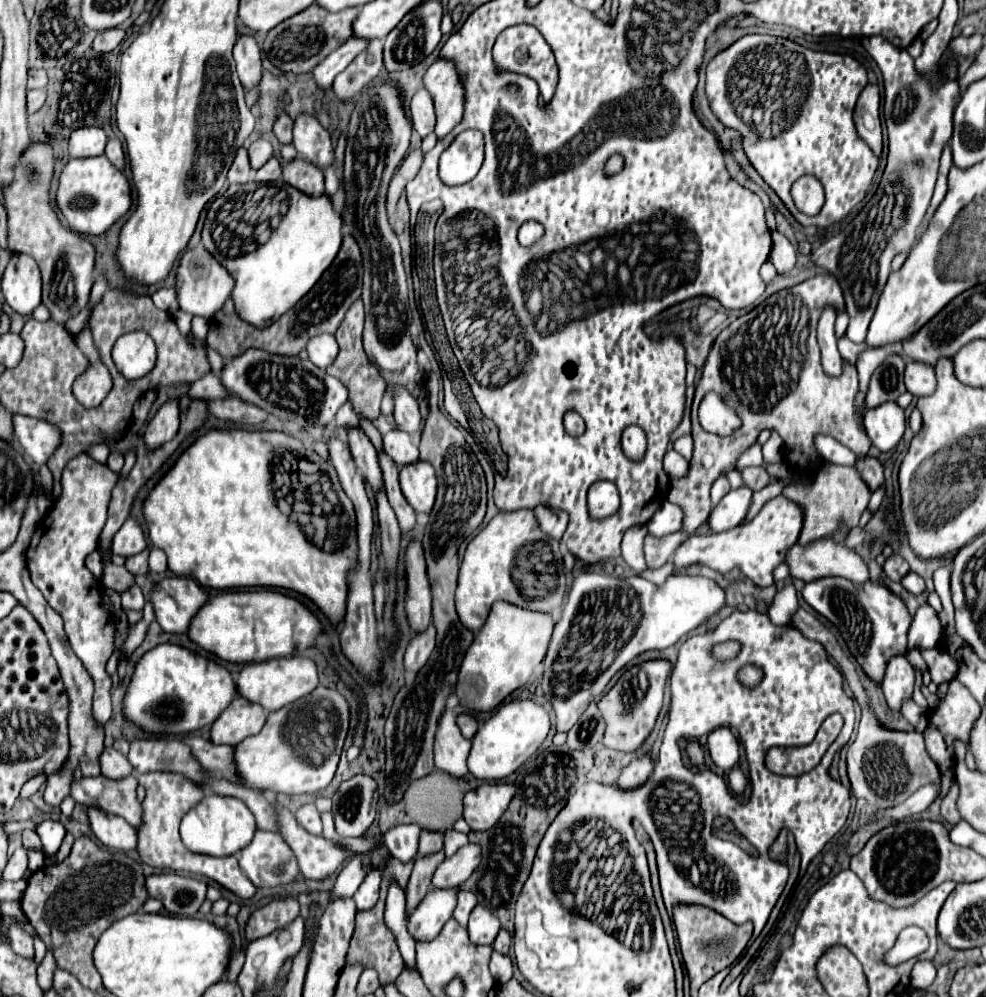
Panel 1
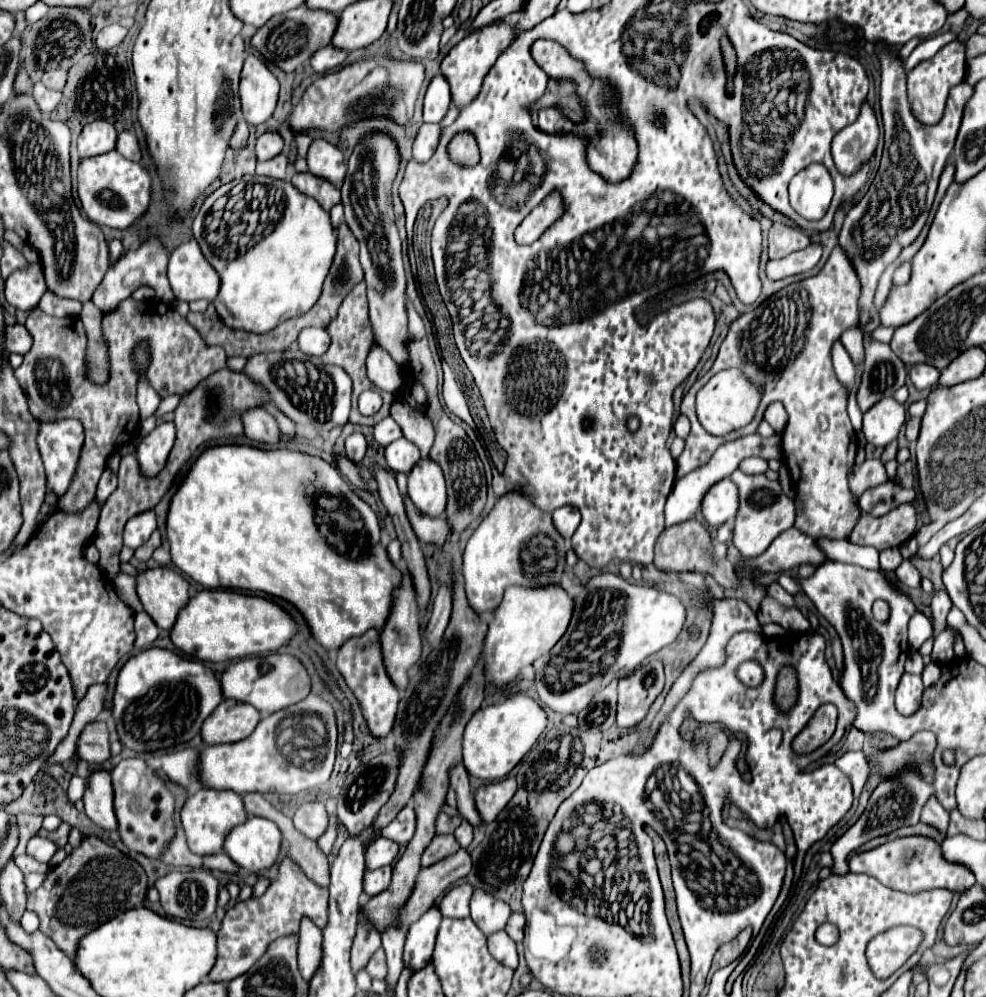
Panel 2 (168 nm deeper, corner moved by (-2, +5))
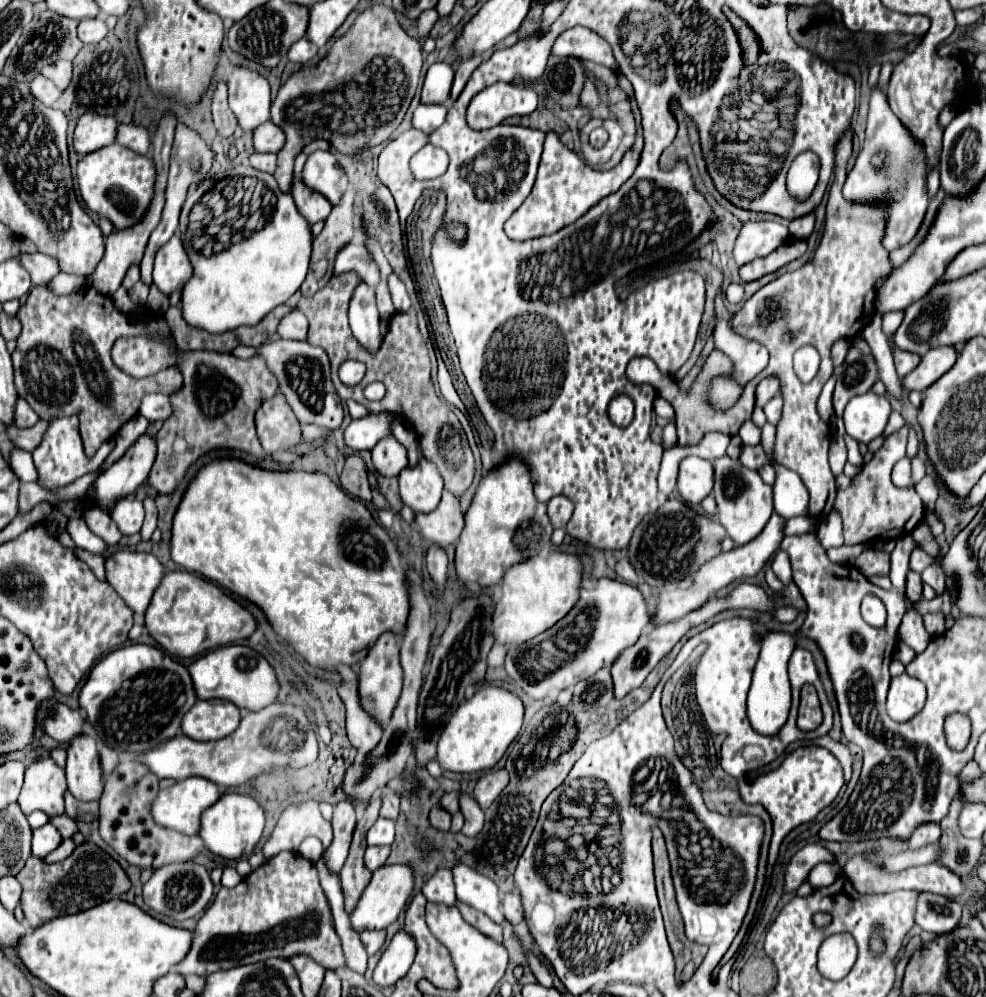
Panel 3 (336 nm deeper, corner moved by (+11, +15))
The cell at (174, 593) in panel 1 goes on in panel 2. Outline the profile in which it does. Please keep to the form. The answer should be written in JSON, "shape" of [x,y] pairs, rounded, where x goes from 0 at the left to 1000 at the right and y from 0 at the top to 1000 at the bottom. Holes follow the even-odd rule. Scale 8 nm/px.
{"shape":[[[157,569],[139,577],[139,595],[157,627],[171,633],[192,603],[192,583],[175,571]]]}

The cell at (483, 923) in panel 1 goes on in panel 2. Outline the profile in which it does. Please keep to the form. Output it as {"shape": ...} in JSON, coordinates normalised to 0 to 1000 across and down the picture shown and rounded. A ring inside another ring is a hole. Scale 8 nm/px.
{"shape":[[[482,892],[478,902],[478,922],[490,934],[490,938],[508,934],[516,918],[518,918],[518,912],[514,906],[508,906],[508,902],[500,902],[500,898],[488,892]]]}

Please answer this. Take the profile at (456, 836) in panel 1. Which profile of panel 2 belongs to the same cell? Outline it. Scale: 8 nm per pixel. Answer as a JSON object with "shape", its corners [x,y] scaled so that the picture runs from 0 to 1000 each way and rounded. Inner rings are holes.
{"shape":[[[468,823],[468,827],[461,831],[461,842],[463,842],[463,846],[470,850],[470,852],[474,852],[476,850],[476,846],[480,844],[480,829],[476,829],[476,825],[474,823]]]}

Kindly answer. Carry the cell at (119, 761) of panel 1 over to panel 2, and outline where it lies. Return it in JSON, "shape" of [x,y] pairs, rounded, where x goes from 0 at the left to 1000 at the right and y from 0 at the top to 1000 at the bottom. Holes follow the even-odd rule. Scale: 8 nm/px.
{"shape":[[[100,723],[86,727],[86,731],[82,733],[80,743],[78,743],[78,755],[90,767],[104,767],[106,763],[111,763],[113,749],[111,749],[109,727],[100,725]]]}

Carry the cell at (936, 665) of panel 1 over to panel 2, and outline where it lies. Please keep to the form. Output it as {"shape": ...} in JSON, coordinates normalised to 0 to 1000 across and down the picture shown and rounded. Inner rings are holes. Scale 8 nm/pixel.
{"shape":[[[928,615],[926,623],[922,623],[922,647],[926,651],[932,651],[944,639],[946,639],[946,631],[942,621],[936,615]]]}

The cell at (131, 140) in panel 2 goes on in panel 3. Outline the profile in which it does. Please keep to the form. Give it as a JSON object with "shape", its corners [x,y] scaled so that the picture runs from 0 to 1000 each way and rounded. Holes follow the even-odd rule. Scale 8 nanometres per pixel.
{"shape":[[[120,125],[120,137],[118,141],[142,155],[148,155],[154,147],[154,139],[150,135],[150,131],[142,125]]]}

